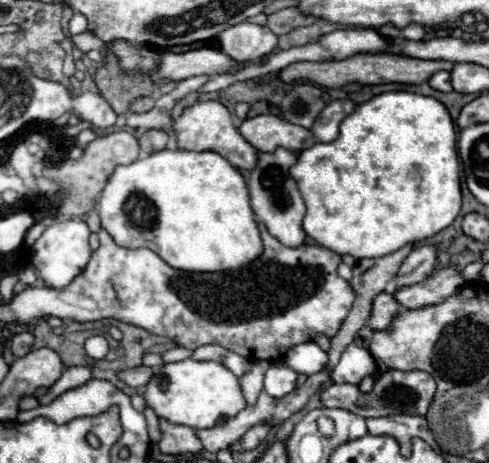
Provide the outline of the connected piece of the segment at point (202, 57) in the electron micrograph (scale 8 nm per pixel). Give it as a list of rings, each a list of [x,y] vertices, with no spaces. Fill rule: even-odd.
[[[202,46],[182,54],[164,52],[156,76],[168,78],[168,80],[184,80],[184,78],[202,76],[202,74],[216,76],[226,72],[236,72],[236,62],[230,60],[230,56],[226,56],[220,50]]]

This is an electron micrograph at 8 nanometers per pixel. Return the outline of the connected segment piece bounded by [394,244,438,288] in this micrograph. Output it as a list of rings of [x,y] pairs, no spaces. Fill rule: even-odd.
[[[424,244],[416,250],[412,250],[412,254],[404,260],[394,286],[402,288],[402,286],[410,286],[410,284],[418,284],[422,282],[436,266],[436,256],[438,256],[438,246],[436,244]]]

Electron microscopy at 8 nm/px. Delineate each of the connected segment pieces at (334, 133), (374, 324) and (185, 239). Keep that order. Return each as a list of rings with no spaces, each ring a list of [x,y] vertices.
[[[332,100],[316,118],[312,132],[316,136],[318,142],[330,142],[338,138],[338,124],[350,114],[354,112],[354,102],[352,100]]]
[[[388,292],[378,294],[374,298],[374,308],[372,308],[368,326],[372,330],[386,330],[390,326],[392,318],[398,314],[398,310],[400,310],[400,304]]]
[[[162,150],[162,152],[152,152],[150,156],[146,158],[138,158],[136,162],[132,164],[126,164],[126,166],[118,166],[110,180],[106,182],[102,194],[100,194],[100,200],[98,200],[98,214],[100,214],[100,220],[102,220],[102,228],[108,230],[108,234],[114,238],[114,242],[118,246],[126,246],[126,248],[150,248],[154,250],[166,264],[170,264],[172,268],[178,268],[178,270],[186,270],[186,272],[222,272],[222,270],[238,270],[246,264],[250,264],[252,260],[256,260],[260,254],[262,254],[262,240],[260,240],[260,232],[258,232],[258,226],[256,226],[256,220],[254,220],[254,212],[250,208],[250,202],[248,202],[248,188],[246,188],[246,182],[242,178],[242,174],[226,160],[222,158],[218,152],[192,152],[192,150]]]

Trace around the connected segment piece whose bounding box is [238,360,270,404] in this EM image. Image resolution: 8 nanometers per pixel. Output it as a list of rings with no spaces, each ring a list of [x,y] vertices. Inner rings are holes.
[[[256,360],[252,364],[252,370],[244,376],[240,376],[240,388],[242,388],[242,394],[244,394],[244,400],[248,404],[254,404],[258,400],[258,394],[262,392],[262,380],[264,380],[264,372],[266,368],[270,366],[268,360]]]

